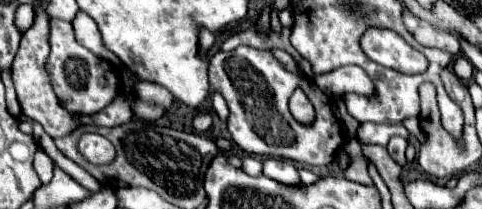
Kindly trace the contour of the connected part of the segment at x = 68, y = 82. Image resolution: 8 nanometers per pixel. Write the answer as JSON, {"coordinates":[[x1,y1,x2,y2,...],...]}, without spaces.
{"coordinates":[[50,20,49,43,51,55,49,55,49,61,47,61,47,69,51,73,53,89,55,89,59,101,63,103,63,107,67,111,73,111,73,113,79,113,79,115,95,115,121,93,121,81,115,75,113,65,109,63,109,71,107,71,105,59,101,59,101,57,93,55,89,49,81,47,75,41,73,25,69,21]]}

